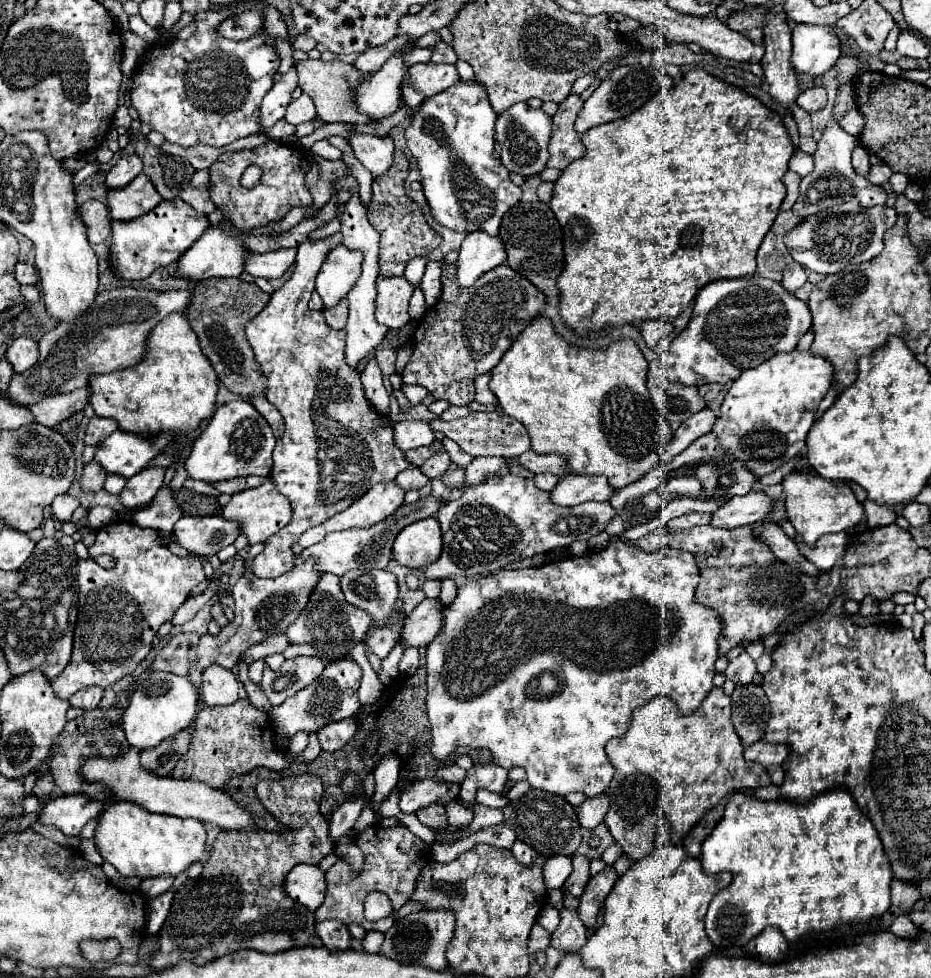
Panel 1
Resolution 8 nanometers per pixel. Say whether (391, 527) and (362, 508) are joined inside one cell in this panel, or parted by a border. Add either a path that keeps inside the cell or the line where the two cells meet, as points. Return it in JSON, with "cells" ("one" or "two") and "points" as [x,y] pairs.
{"cells":"two","points":[[345,530],[367,528],[369,525],[384,521],[387,517],[392,516],[393,513],[396,513],[397,509],[400,509],[404,503]]}

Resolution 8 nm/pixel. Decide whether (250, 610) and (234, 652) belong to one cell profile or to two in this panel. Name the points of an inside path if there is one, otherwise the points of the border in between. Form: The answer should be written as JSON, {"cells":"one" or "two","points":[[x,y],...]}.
{"cells":"one","points":[[242,631]]}

